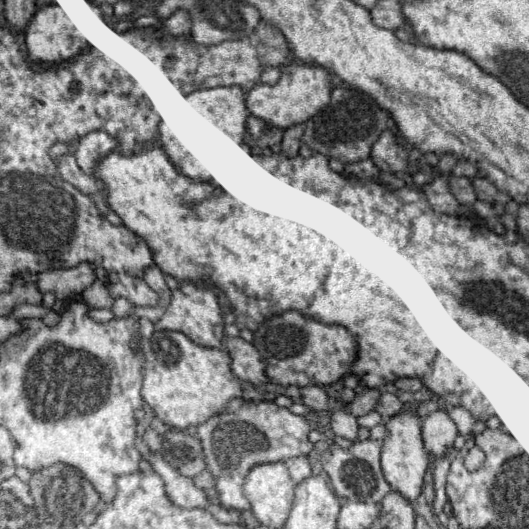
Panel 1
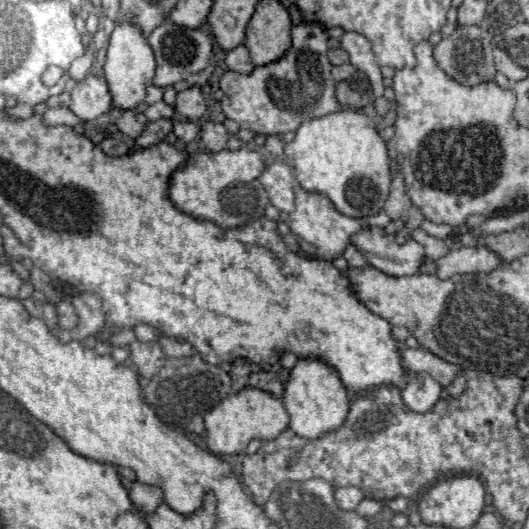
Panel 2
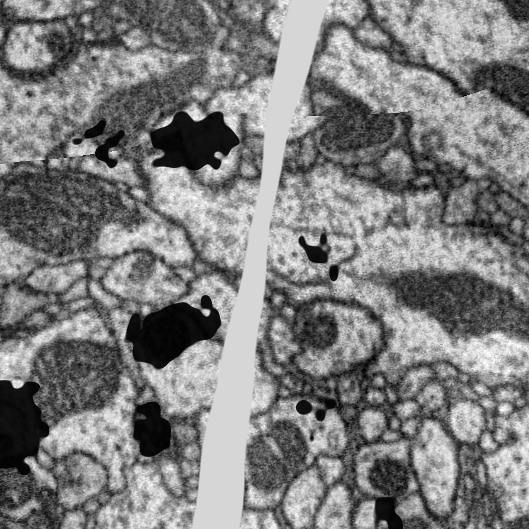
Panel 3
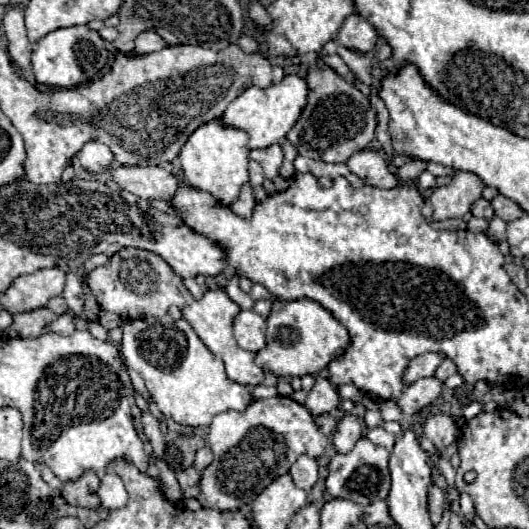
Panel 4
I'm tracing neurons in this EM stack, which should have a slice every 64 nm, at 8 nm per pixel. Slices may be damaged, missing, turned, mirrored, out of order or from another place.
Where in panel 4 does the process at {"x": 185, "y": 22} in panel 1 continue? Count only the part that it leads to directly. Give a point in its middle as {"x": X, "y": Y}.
{"x": 148, "y": 42}

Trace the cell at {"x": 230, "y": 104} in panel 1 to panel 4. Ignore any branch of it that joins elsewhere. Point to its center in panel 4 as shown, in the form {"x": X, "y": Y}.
{"x": 216, "y": 160}

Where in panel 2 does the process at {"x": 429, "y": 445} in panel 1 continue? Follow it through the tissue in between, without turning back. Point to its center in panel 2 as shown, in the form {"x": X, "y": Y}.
{"x": 89, "y": 97}

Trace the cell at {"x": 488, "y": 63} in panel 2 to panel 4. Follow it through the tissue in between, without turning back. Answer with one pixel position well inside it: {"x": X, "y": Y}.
{"x": 82, "y": 493}

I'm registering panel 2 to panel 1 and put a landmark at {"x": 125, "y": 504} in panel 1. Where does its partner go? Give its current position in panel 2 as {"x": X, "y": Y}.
{"x": 408, "y": 42}

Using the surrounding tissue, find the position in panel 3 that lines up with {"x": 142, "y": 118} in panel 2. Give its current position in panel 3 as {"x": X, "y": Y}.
{"x": 416, "y": 402}

